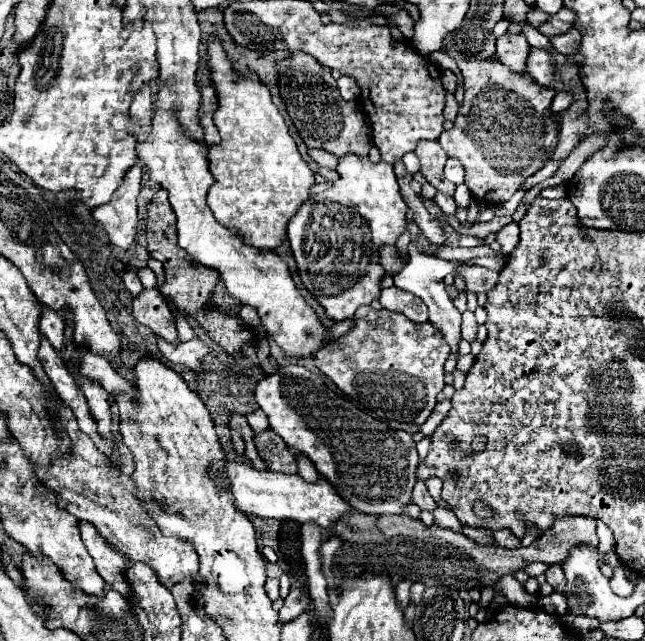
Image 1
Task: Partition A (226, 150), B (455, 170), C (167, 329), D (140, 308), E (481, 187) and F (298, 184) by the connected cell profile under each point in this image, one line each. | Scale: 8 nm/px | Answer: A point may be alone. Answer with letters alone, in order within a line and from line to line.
A F
B
C D
E

